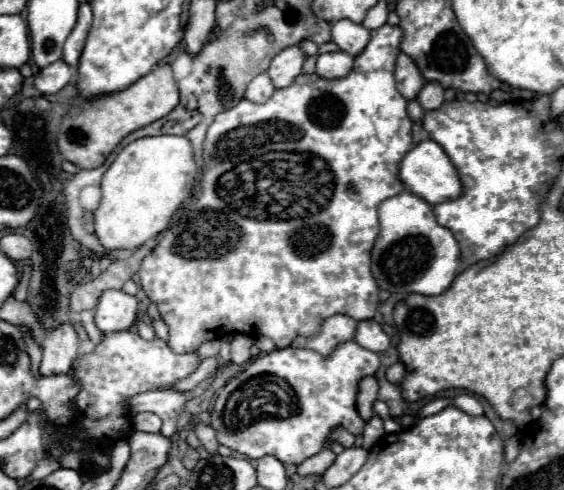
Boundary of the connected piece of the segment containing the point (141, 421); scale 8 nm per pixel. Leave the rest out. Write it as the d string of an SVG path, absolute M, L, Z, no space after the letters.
M152 412L136 414L132 422L134 422L134 430L142 430L142 432L158 432L162 426L162 420Z

